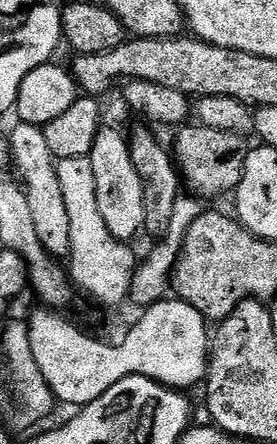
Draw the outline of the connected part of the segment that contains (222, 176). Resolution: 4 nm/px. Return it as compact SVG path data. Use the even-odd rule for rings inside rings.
M187 125L178 132L179 137L173 146L173 158L182 182L185 184L192 196L198 197L200 200L215 199L218 195L230 196L238 187L241 177L245 173L245 161L249 150L248 140L239 132L225 133L221 129L209 129L202 125Z

